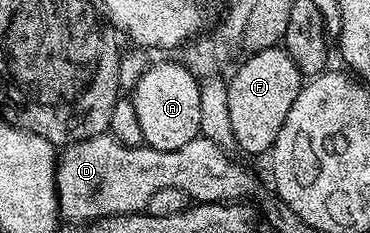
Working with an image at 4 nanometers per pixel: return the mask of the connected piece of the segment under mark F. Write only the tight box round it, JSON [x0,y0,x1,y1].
[226,47,304,156]

